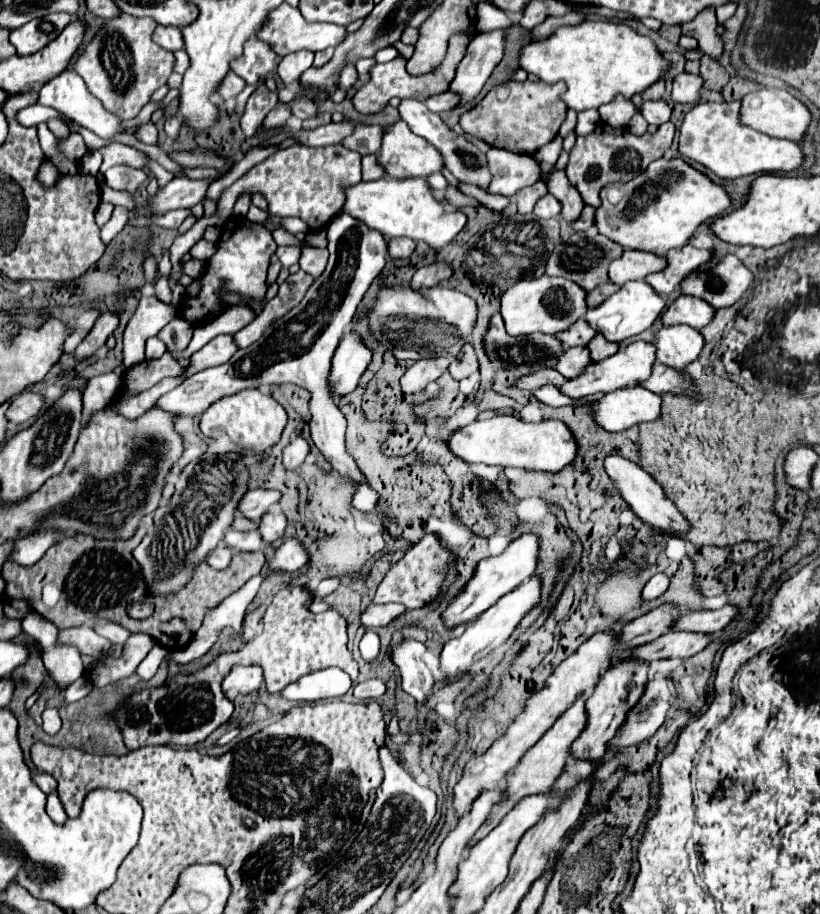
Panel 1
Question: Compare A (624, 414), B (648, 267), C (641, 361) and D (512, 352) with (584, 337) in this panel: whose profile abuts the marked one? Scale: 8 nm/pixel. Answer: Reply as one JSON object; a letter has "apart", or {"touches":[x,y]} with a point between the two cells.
{"A":"apart","B":"apart","C":"apart","D":{"touches":[560,340]}}

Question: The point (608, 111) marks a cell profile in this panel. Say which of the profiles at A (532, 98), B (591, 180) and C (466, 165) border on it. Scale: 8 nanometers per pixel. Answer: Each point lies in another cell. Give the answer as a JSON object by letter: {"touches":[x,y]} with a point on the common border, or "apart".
{"A":"apart","B":{"touches":[613,127]},"C":"apart"}

